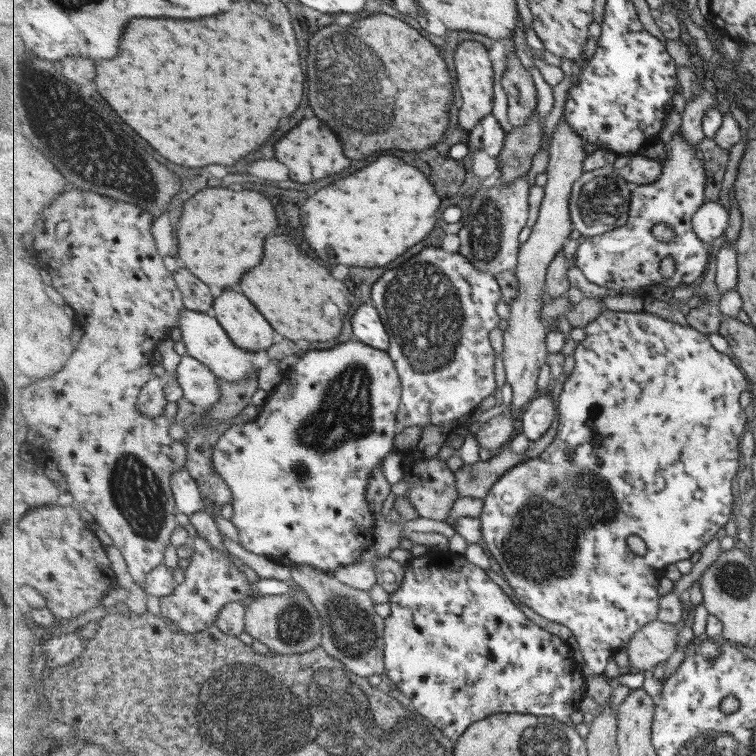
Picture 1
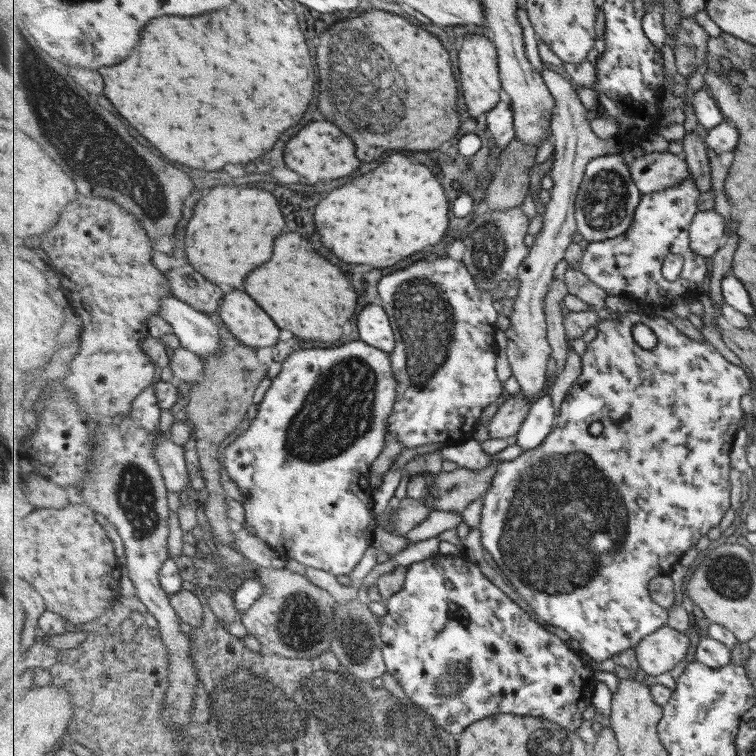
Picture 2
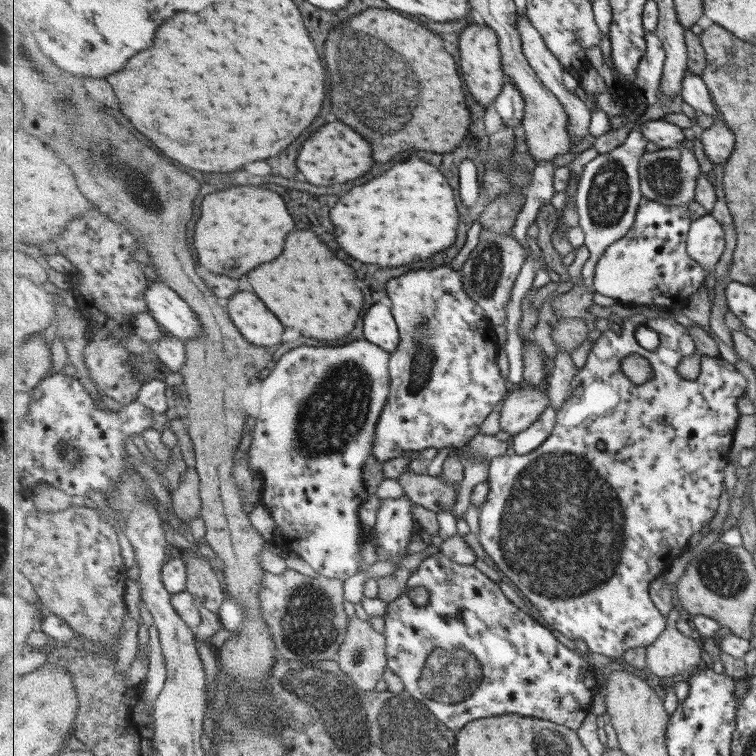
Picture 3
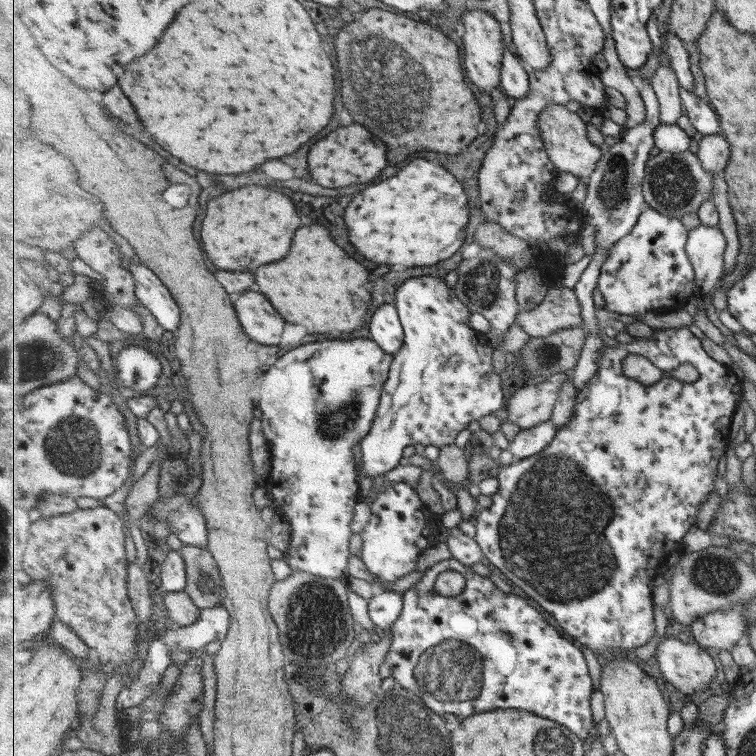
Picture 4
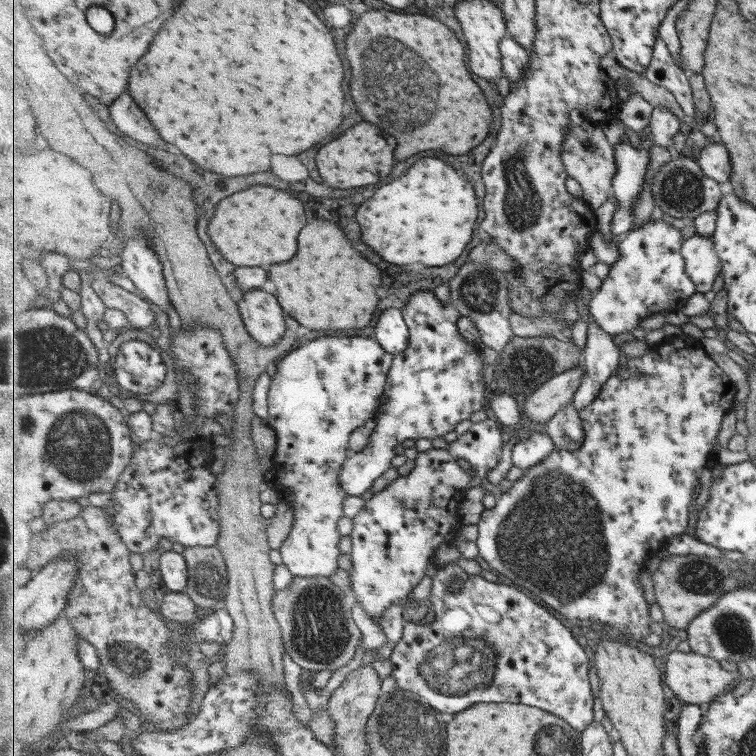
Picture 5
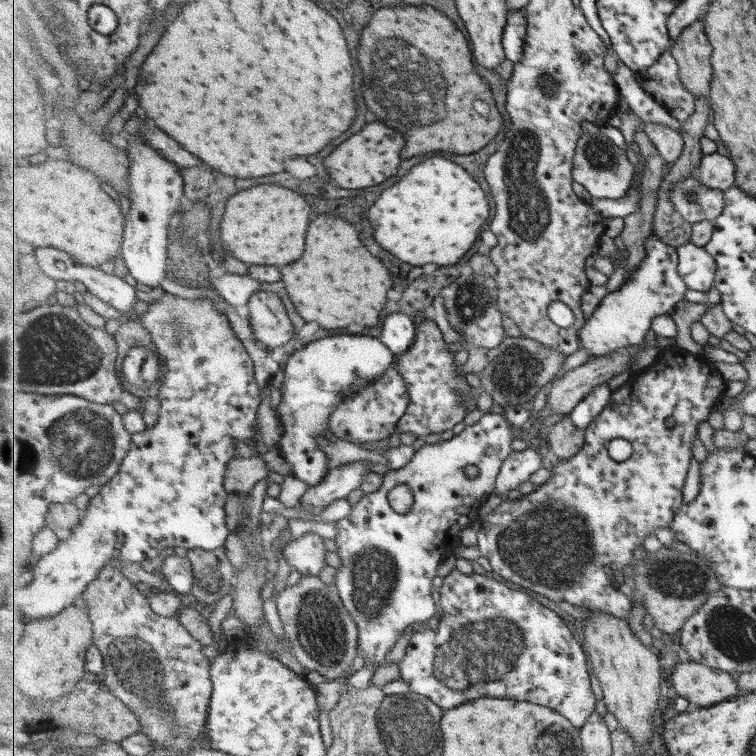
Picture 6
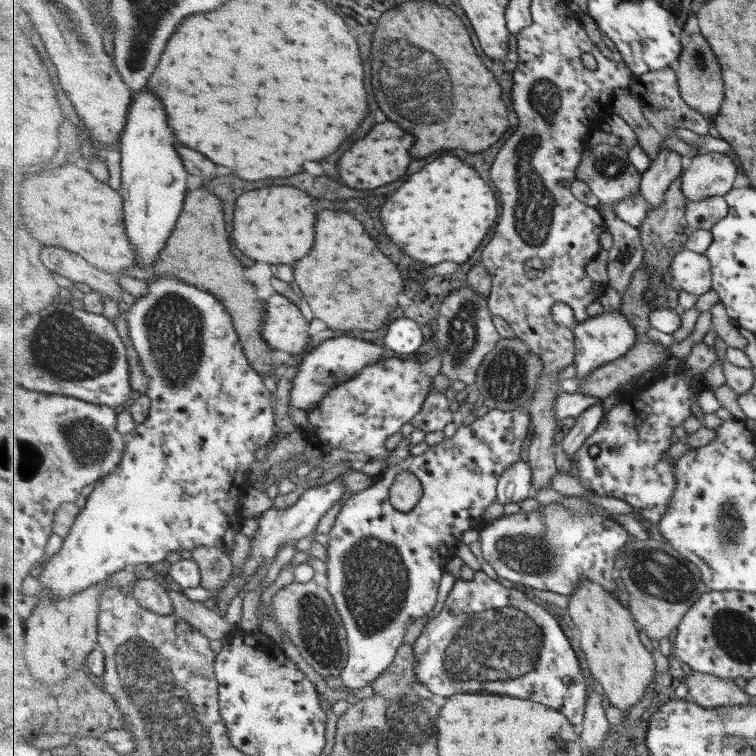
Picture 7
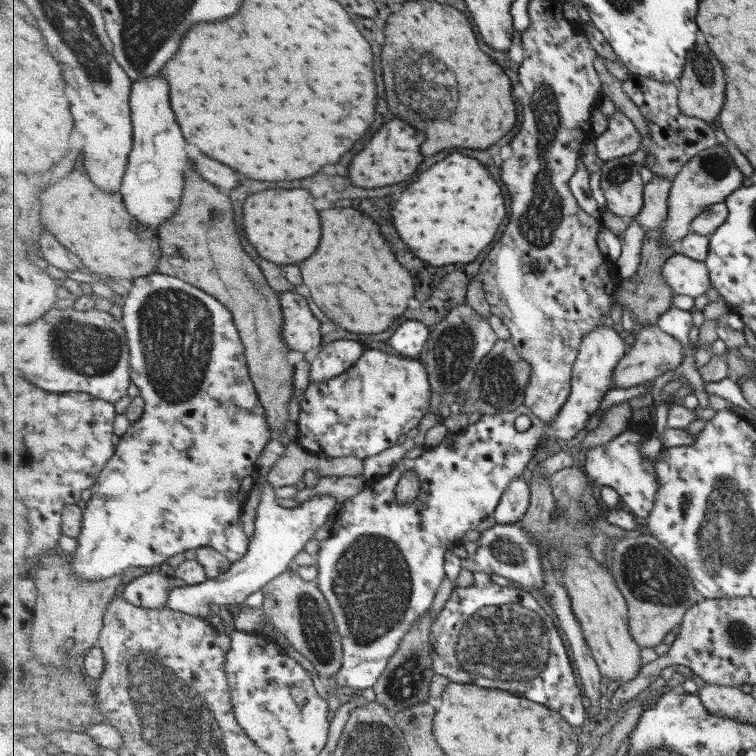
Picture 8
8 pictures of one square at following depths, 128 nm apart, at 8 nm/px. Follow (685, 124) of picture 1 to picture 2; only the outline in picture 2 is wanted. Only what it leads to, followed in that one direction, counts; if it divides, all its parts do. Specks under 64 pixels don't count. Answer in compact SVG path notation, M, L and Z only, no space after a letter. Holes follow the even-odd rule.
M693 130L692 133L686 133L682 141L692 179L701 193L710 192L713 182L711 182L711 166L709 166L709 156L707 156L709 146L705 137L699 136L699 132Z

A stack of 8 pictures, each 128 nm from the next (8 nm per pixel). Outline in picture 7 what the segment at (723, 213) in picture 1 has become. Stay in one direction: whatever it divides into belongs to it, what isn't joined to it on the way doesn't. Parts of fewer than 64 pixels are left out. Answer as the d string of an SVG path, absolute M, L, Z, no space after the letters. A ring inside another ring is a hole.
M687 248L673 259L670 272L679 290L697 297L707 294L714 283L711 260L705 254Z

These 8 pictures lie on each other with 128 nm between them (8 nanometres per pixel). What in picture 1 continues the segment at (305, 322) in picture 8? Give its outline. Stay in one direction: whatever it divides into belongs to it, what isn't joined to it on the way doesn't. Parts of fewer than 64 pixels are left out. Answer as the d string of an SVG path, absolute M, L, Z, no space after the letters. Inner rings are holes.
M235 290L221 294L214 301L212 315L218 318L222 327L239 347L257 351L267 350L273 346L273 326L247 296Z

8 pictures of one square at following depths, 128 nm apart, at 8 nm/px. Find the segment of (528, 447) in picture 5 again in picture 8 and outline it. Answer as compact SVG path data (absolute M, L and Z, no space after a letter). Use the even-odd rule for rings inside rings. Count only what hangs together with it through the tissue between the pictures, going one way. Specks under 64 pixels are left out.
M522 476L514 478L507 492L503 493L499 507L493 517L497 523L519 523L521 516L529 511L531 503L531 487Z

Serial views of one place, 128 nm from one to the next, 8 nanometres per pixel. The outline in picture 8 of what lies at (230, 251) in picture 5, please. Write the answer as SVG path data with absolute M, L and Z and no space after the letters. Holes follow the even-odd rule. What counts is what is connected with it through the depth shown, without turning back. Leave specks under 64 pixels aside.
M267 190L251 196L245 204L245 236L259 250L259 254L277 264L297 264L315 254L321 242L321 218L315 208L315 198L307 190Z

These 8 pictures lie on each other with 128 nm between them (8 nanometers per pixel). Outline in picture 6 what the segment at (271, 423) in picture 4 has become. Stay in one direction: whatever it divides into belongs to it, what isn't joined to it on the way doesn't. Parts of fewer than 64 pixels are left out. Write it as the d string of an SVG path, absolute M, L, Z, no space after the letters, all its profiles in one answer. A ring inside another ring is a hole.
M349 334L311 341L290 355L280 388L282 401L276 411L285 428L279 450L291 464L292 476L315 488L323 482L327 476L329 456L317 444L317 436L327 434L331 413L344 398L385 375L396 359L397 355L378 336ZM317 533L289 542L282 554L291 568L299 570L304 577L319 576L319 572L327 566L327 548L323 537L317 536Z

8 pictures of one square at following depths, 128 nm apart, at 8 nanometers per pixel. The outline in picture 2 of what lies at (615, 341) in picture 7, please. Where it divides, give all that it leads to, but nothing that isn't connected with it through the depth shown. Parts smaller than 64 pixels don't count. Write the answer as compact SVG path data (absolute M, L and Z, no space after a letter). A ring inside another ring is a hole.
M692 174L671 189L642 195L634 221L627 232L607 241L589 243L577 270L583 271L608 295L629 295L653 306L671 306L675 297L693 297L701 291L709 272L706 258L691 248L690 239L690 226L699 211L701 195ZM669 254L680 254L684 258L676 282L665 280L663 276L663 260Z

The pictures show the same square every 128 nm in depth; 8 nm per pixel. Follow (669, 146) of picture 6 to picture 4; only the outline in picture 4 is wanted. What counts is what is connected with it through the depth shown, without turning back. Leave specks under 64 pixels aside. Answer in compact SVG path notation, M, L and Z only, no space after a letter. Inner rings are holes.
M664 54L657 72L652 78L652 84L660 102L661 122L663 124L677 124L677 120L683 116L684 106L681 84L672 67L671 55Z

